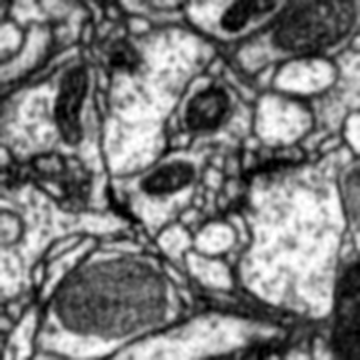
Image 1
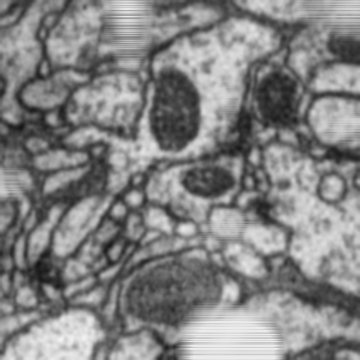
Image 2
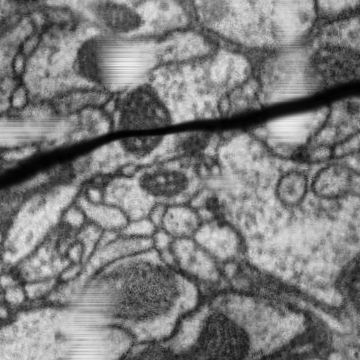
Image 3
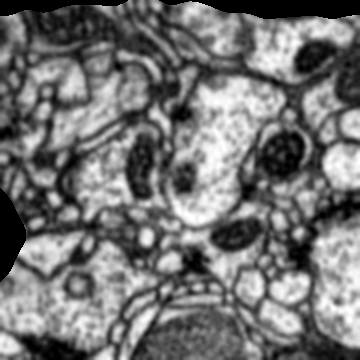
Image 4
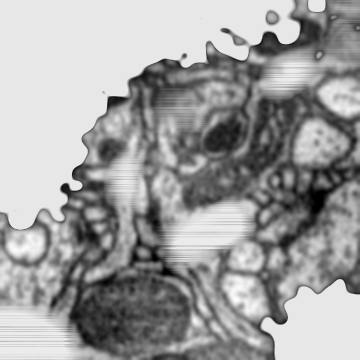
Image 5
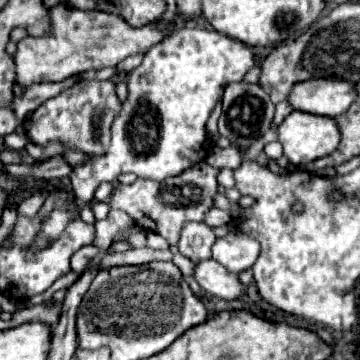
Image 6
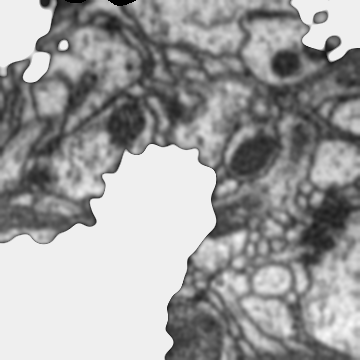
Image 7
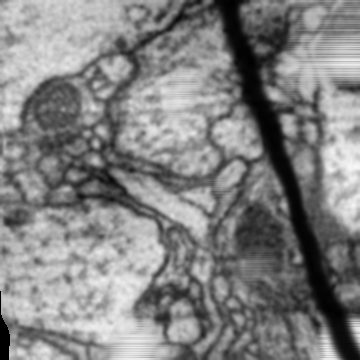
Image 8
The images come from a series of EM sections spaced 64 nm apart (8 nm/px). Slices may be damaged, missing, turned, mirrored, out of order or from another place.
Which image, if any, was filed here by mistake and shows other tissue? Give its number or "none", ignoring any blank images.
8

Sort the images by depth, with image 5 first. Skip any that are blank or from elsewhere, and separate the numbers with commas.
5, 7, 1, 4, 6, 2, 3

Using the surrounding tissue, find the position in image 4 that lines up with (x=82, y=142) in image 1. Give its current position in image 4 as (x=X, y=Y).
(x=156, y=196)

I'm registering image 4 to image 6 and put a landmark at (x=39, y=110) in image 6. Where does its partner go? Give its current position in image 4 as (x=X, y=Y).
(x=78, y=166)

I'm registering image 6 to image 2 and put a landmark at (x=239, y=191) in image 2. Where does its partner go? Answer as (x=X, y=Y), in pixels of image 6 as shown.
(x=205, y=207)

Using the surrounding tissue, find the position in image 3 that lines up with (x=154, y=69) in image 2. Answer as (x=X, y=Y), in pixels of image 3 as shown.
(x=127, y=98)

